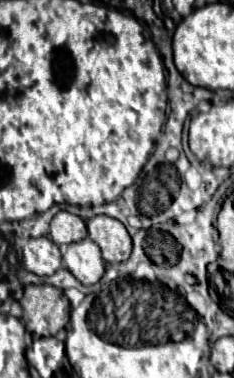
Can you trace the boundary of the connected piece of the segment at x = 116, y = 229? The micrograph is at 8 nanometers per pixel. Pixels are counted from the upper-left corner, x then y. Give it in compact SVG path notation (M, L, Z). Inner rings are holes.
M97 215L87 221L87 231L91 241L101 249L101 255L107 263L119 263L131 255L131 237L125 225L113 217Z

